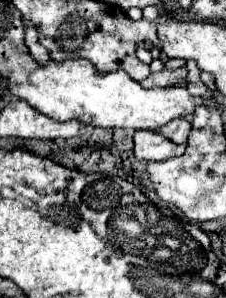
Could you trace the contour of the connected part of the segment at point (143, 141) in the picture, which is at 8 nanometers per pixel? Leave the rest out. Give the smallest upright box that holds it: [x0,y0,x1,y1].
[134,130,186,162]

